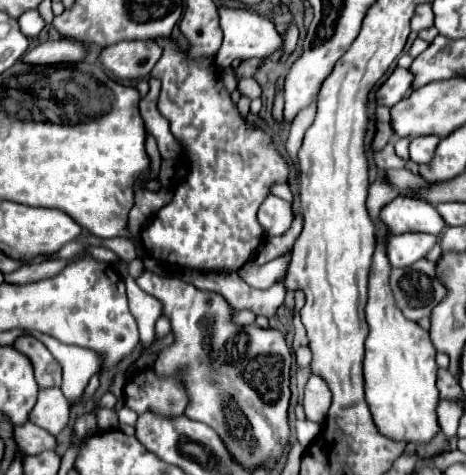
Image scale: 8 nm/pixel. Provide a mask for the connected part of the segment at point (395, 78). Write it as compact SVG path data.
M396 67L394 73L384 81L384 85L376 91L376 101L378 105L394 107L400 99L406 97L406 93L412 89L414 83L414 73L408 73L408 69Z

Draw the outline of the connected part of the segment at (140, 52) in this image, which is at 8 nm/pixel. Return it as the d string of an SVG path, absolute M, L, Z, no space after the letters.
M118 41L100 51L98 59L120 79L148 79L164 49L156 41Z

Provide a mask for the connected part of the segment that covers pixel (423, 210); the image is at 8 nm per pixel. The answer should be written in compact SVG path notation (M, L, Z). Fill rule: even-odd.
M404 195L390 201L380 211L380 219L388 225L392 235L402 235L408 231L440 235L446 227L434 205L422 199L406 199Z

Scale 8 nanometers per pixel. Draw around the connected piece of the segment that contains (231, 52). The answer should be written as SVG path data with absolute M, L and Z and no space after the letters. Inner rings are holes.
M218 5L218 15L220 15L220 27L224 31L224 43L216 55L216 65L220 69L228 69L230 63L234 61L244 61L244 59L263 59L266 55L271 55L282 46L282 38L276 29L270 29L274 25L270 19L252 13L244 7L224 7Z

